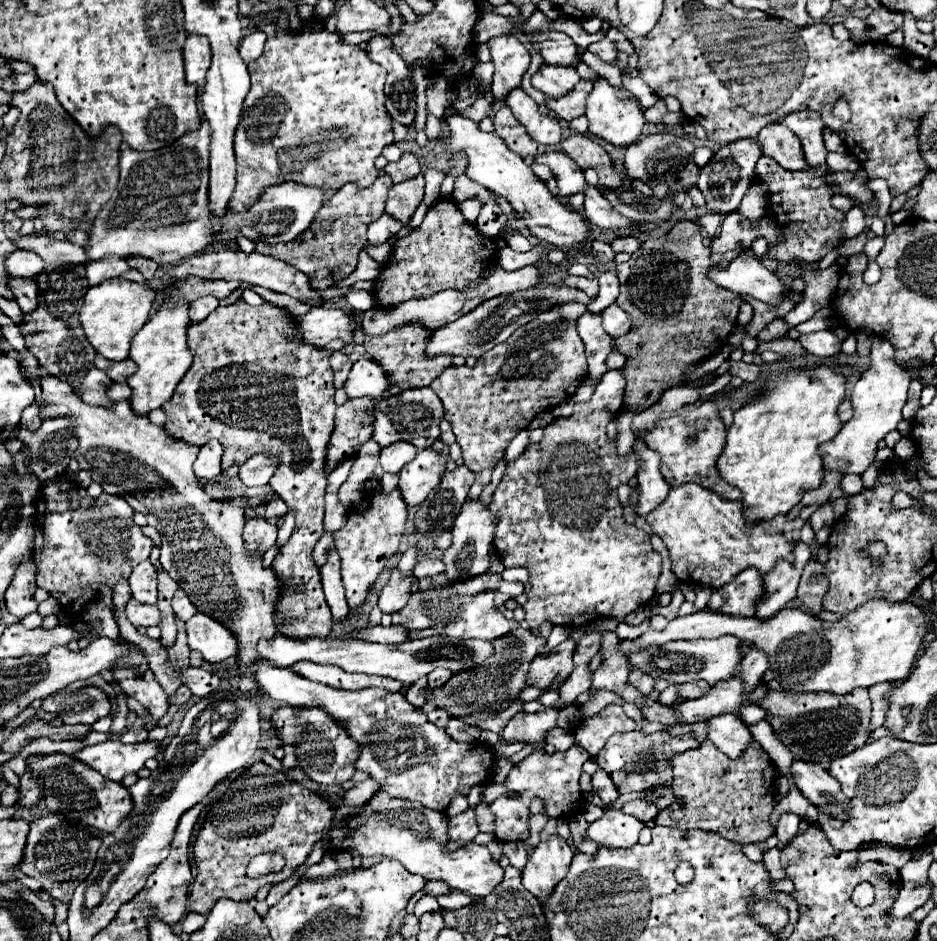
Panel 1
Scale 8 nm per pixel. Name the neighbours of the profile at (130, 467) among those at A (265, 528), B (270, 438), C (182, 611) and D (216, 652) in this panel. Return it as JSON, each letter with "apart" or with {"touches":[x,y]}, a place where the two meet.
{"A":{"touches":[246,542]},"B":{"touches":[280,596]},"C":{"touches":[189,598]},"D":{"touches":[225,626]}}

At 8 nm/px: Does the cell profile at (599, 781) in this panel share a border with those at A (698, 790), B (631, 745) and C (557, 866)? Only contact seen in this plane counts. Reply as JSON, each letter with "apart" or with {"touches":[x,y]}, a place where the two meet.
{"A":"apart","B":{"touches":[611,779]},"C":"apart"}

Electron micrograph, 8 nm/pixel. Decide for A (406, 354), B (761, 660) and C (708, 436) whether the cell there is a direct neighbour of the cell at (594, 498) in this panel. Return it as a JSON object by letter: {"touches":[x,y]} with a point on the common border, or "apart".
{"A":"apart","B":"apart","C":"apart"}

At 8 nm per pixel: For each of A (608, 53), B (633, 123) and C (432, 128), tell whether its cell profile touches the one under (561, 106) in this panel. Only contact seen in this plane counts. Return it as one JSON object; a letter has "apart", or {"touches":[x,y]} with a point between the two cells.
{"A":"apart","B":{"touches":[587,97]},"C":"apart"}

